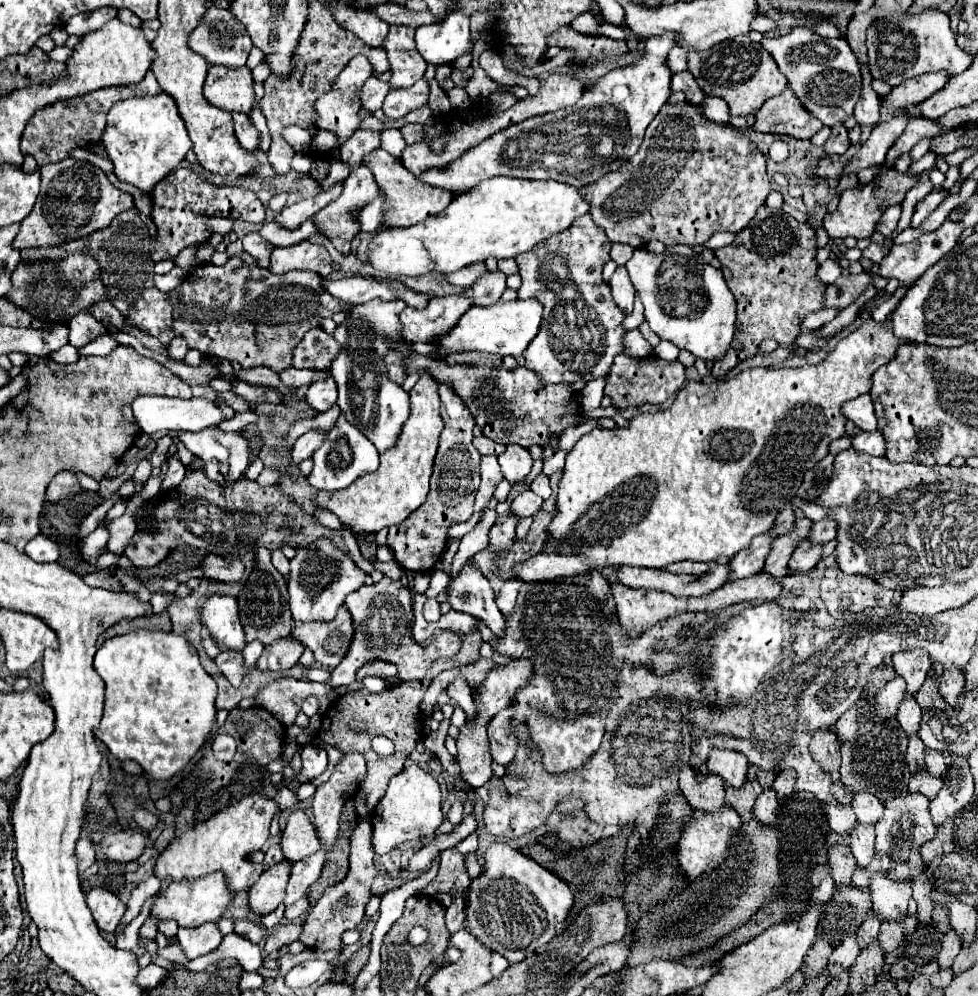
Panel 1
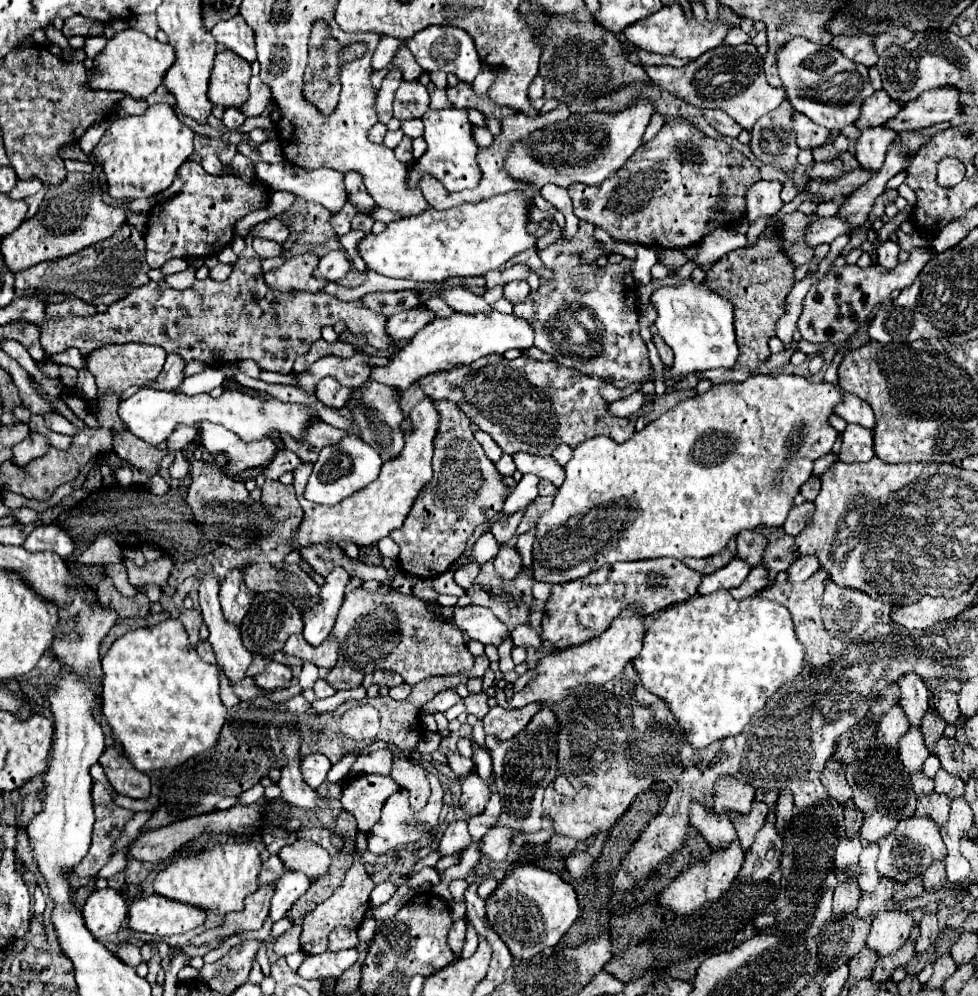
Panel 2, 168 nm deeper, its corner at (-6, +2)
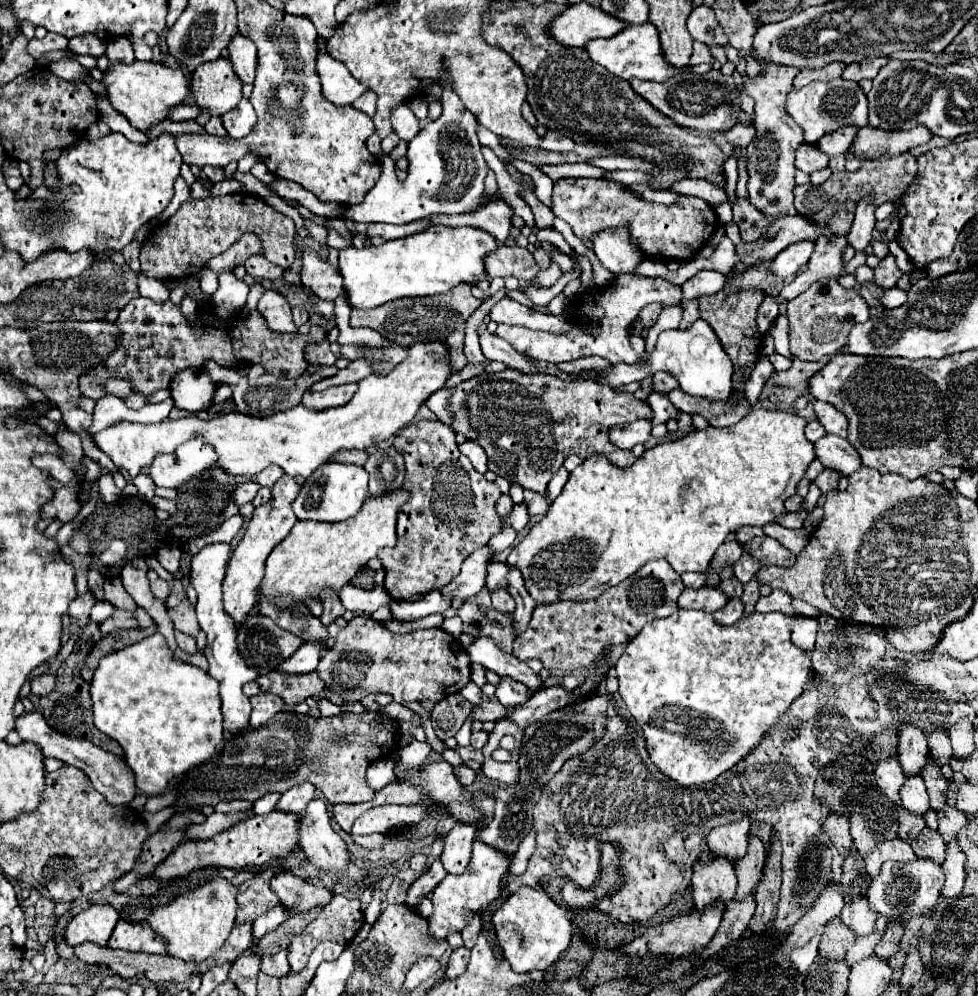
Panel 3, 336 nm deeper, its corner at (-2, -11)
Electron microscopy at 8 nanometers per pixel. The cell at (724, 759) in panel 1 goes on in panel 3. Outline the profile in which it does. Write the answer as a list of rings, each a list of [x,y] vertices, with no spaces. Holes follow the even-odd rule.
[[[748,819],[712,829],[708,835],[708,847],[712,851],[712,857],[726,857],[730,861],[742,859],[748,849],[748,829]]]

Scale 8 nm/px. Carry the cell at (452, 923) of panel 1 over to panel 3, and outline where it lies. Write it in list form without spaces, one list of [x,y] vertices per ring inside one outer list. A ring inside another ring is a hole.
[[[460,947],[460,949],[452,951],[452,957],[450,957],[450,963],[448,963],[448,969],[446,969],[446,977],[448,979],[460,977],[466,971],[468,959],[470,959],[470,951],[466,947]]]

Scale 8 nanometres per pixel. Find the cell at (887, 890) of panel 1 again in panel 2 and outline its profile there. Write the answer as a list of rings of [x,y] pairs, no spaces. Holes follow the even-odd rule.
[[[886,910],[874,918],[866,944],[872,950],[876,950],[878,956],[892,954],[896,948],[900,948],[906,942],[912,926],[914,926],[914,920],[912,916],[908,916],[908,912]]]

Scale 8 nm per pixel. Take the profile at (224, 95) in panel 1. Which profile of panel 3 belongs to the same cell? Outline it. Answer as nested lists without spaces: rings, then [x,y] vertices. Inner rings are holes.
[[[230,59],[200,65],[192,75],[192,95],[196,105],[210,111],[210,115],[224,115],[242,99],[242,81],[232,69]]]

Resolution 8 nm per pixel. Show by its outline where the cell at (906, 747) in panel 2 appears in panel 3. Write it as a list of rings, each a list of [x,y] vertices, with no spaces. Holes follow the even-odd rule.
[[[906,777],[906,783],[904,783],[904,789],[900,791],[900,795],[902,795],[902,805],[910,813],[924,817],[930,811],[928,793],[926,793],[922,777]]]

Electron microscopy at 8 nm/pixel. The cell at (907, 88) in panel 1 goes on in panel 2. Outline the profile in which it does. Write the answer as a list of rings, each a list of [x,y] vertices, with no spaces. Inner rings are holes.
[[[874,92],[868,100],[864,100],[862,116],[856,122],[860,128],[866,128],[868,124],[886,124],[890,118],[894,118],[902,110],[902,104],[888,96],[888,92]]]

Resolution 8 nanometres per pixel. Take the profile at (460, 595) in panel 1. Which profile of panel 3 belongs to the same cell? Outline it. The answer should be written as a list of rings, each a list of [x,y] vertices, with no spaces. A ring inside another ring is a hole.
[[[510,677],[500,679],[500,685],[496,687],[496,699],[506,705],[506,707],[514,707],[514,705],[524,705],[530,699],[530,691],[526,685],[520,685],[518,681],[512,681]]]

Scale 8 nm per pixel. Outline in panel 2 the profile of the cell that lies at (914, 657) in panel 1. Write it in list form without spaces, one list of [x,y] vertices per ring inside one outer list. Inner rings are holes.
[[[910,672],[910,674],[904,674],[898,680],[898,686],[900,686],[900,692],[902,692],[900,704],[904,706],[910,724],[920,726],[922,716],[924,716],[928,702],[930,702],[930,692],[928,692],[924,680],[918,674]]]

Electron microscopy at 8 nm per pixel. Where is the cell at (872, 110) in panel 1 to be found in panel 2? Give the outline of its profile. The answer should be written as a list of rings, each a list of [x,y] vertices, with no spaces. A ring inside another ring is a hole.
[[[868,126],[862,130],[862,136],[858,138],[856,144],[856,158],[860,164],[868,164],[868,168],[872,168],[872,172],[878,172],[888,146],[894,142],[898,134],[894,130],[890,130],[888,126]]]

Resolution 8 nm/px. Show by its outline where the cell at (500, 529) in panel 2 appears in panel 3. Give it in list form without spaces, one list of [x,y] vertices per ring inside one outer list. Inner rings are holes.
[[[488,547],[472,553],[472,557],[468,557],[468,561],[464,561],[460,575],[442,589],[442,595],[446,599],[462,599],[462,601],[474,597],[484,587],[486,567],[490,563],[490,557],[492,557],[492,553]]]

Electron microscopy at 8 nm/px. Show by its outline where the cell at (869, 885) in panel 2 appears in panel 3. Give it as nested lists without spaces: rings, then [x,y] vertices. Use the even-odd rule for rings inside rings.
[[[860,897],[856,901],[846,903],[840,919],[848,929],[852,929],[856,933],[856,937],[866,937],[874,931],[874,921],[876,919],[872,917],[872,911],[868,909],[866,897]]]

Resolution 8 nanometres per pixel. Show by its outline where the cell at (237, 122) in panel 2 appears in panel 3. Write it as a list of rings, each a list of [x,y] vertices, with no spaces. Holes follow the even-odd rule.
[[[208,117],[208,123],[204,125],[204,129],[206,129],[206,133],[210,133],[210,135],[220,135],[220,137],[226,137],[228,133],[224,133],[224,127],[222,127],[222,121],[220,121],[220,117]]]

